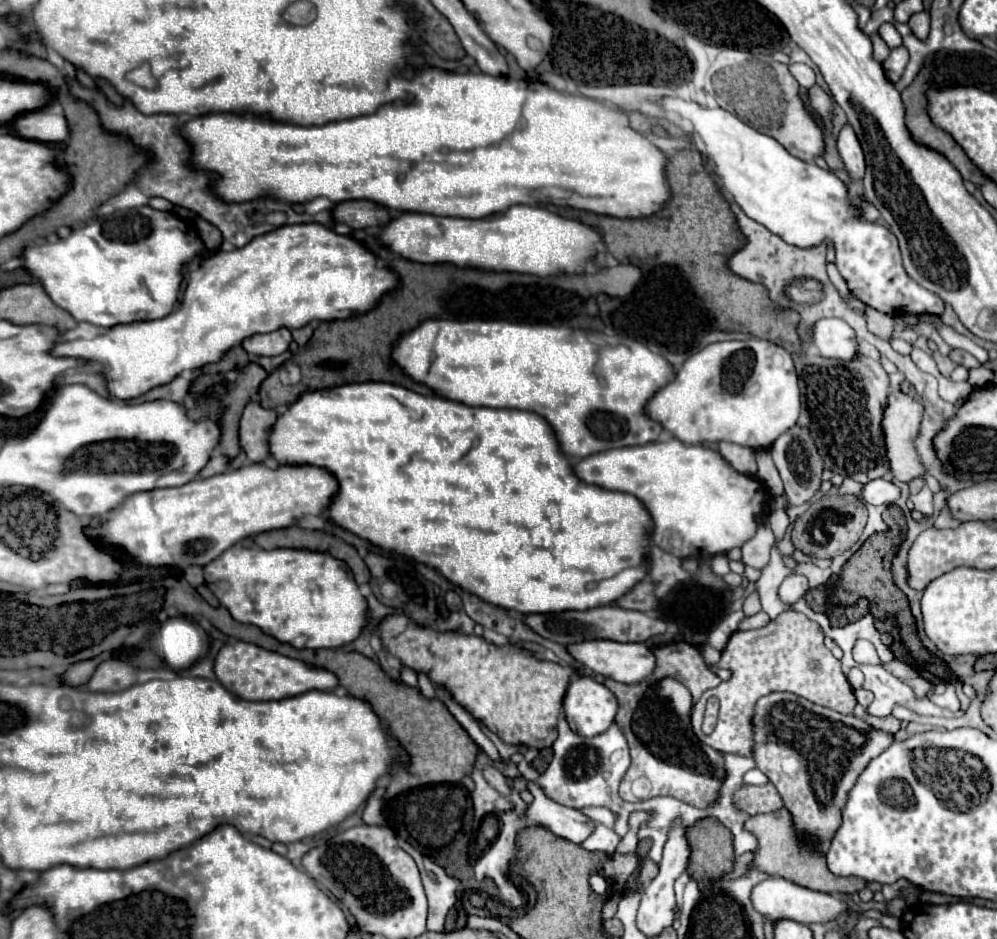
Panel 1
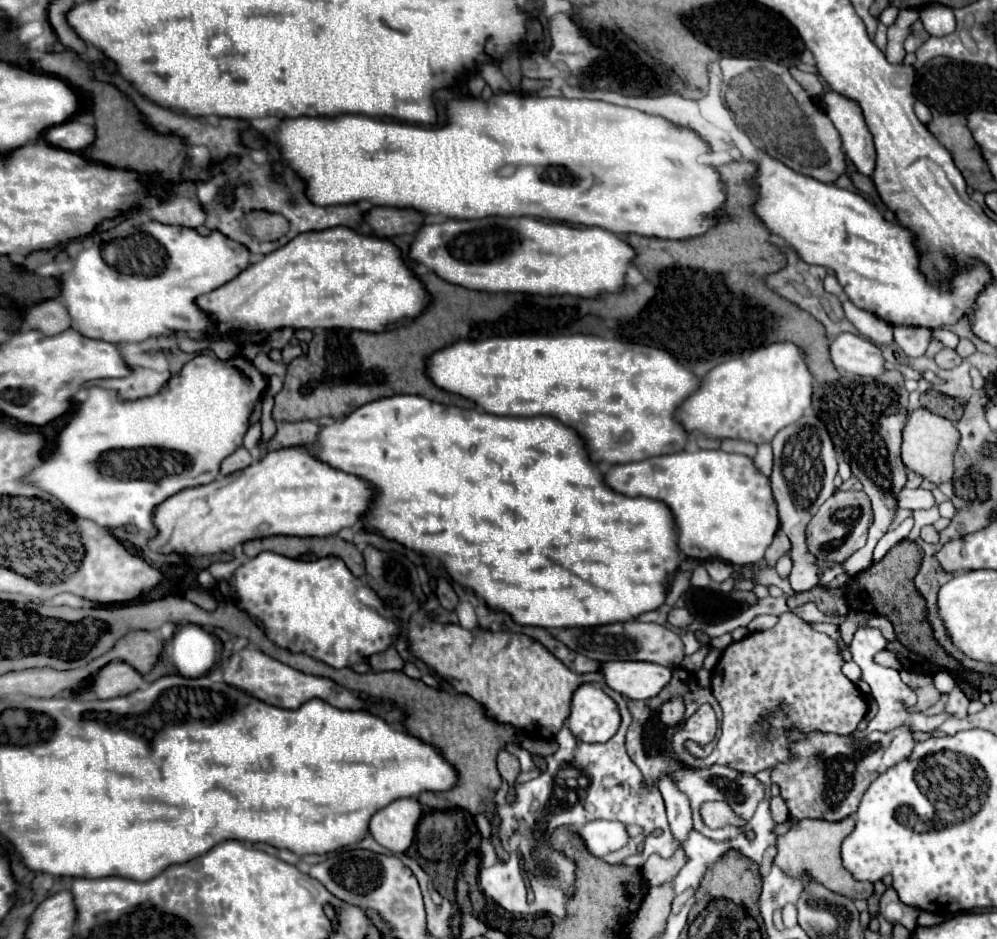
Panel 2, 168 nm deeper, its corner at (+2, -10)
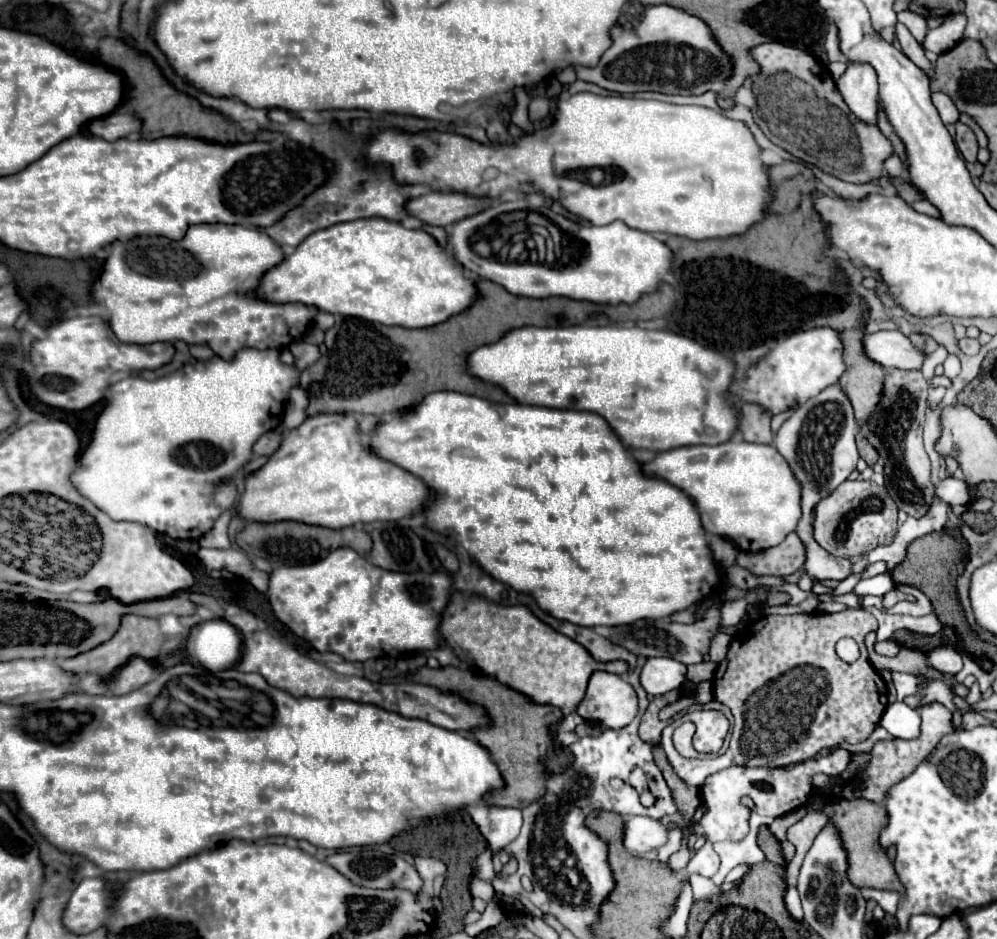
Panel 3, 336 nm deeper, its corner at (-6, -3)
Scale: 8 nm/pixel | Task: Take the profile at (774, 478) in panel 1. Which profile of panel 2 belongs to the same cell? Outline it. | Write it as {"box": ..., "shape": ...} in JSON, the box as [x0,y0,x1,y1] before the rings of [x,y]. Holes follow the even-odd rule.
{"box":[754,444,772,476],"shape":[[[770,444],[758,446],[758,454],[754,456],[754,462],[766,476],[770,476],[770,472],[772,472],[772,448],[770,448]]]}

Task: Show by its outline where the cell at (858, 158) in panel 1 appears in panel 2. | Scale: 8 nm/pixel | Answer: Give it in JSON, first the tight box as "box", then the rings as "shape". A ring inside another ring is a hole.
{"box":[820,88,876,176],"shape":[[[826,88],[820,98],[826,106],[826,114],[842,136],[848,158],[858,168],[858,172],[872,176],[876,166],[876,148],[872,144],[872,134],[864,124],[860,106],[856,104],[856,100],[848,100],[848,96],[832,92],[832,88]]]}

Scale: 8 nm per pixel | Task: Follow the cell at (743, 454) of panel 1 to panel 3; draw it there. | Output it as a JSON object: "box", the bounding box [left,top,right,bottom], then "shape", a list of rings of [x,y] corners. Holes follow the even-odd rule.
{"box":[740,405,772,443],"shape":[[[744,405],[740,415],[740,435],[744,441],[750,443],[772,443],[772,431],[770,431],[770,415],[764,413],[758,405]]]}

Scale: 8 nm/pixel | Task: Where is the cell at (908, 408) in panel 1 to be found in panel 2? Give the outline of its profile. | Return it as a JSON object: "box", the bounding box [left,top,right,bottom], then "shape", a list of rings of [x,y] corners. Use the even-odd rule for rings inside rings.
{"box":[902,408,960,484],"shape":[[[920,408],[908,416],[906,428],[904,428],[904,442],[902,442],[902,460],[908,466],[908,470],[914,470],[916,474],[932,480],[934,484],[950,482],[954,474],[954,452],[960,442],[960,432],[956,430],[956,424],[940,414],[934,414],[926,408]]]}

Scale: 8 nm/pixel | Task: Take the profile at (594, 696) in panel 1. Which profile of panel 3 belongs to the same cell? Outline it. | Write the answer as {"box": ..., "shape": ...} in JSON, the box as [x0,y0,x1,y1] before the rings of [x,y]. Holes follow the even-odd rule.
{"box":[578,671,638,729],"shape":[[[596,671],[590,677],[586,697],[578,705],[578,715],[602,729],[622,729],[638,713],[634,689],[614,673]]]}

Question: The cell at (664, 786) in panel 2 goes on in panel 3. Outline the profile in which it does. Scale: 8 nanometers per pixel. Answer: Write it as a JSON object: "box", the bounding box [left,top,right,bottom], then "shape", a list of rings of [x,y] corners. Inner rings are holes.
{"box":[662,609,888,787],"shape":[[[844,609],[840,613],[814,613],[814,615],[768,615],[768,617],[760,617],[756,623],[752,623],[750,627],[738,631],[730,643],[730,649],[728,649],[728,655],[726,659],[718,665],[716,673],[714,673],[714,697],[718,701],[722,701],[726,707],[730,707],[732,715],[734,715],[734,729],[732,729],[732,739],[730,739],[730,747],[724,755],[720,757],[714,757],[714,759],[684,759],[676,753],[674,745],[672,745],[672,731],[682,723],[682,719],[670,723],[664,731],[662,731],[662,749],[674,769],[674,773],[684,781],[686,787],[700,787],[704,783],[704,779],[710,775],[710,773],[716,773],[720,769],[726,769],[730,765],[742,765],[742,767],[784,767],[784,765],[790,765],[790,763],[802,763],[802,761],[808,761],[810,757],[814,757],[818,751],[822,749],[830,749],[830,747],[836,747],[840,743],[858,743],[858,741],[864,741],[872,731],[874,731],[874,725],[880,721],[886,705],[888,705],[888,691],[886,691],[886,685],[882,681],[882,677],[874,671],[874,667],[870,665],[868,661],[868,653],[866,653],[866,647],[864,647],[864,635],[870,633],[870,631],[876,631],[876,619],[866,611],[866,609]],[[842,637],[852,637],[858,647],[860,647],[860,659],[854,661],[854,663],[844,663],[836,651],[834,651],[834,645],[842,639]],[[786,673],[786,681],[778,681],[782,675]],[[874,695],[874,699],[872,699]],[[746,735],[746,737],[744,737]],[[746,739],[746,741],[744,741]],[[746,743],[746,745],[744,745]]]}

